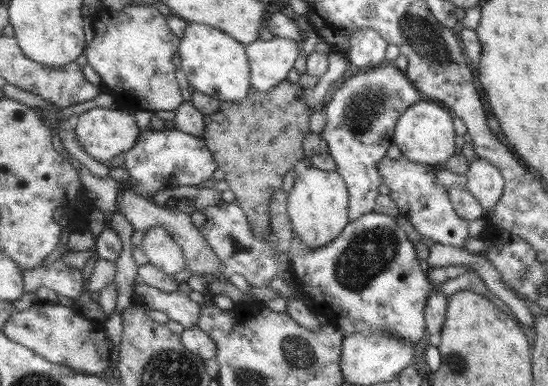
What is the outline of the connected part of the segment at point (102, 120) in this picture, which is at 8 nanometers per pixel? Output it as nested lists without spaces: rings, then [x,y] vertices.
[[[94,107],[92,110],[82,113],[75,121],[74,127],[79,144],[85,149],[85,152],[106,166],[122,153],[134,148],[143,133],[138,128],[134,115],[122,111],[120,108]]]

